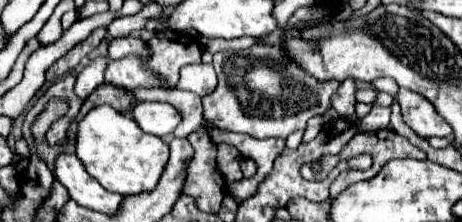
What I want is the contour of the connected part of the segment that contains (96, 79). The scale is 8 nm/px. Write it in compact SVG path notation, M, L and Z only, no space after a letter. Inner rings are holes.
M97 58L93 62L89 62L83 72L77 76L77 82L75 82L75 94L85 100L97 86L103 84L103 72L105 72L105 66L107 66L107 60L105 58Z

